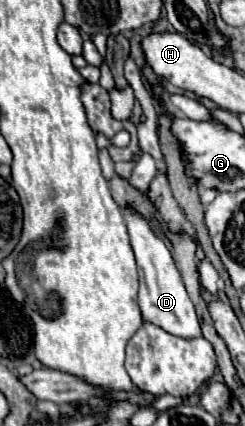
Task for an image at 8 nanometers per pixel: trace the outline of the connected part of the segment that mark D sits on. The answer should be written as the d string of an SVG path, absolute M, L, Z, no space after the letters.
M132 204L124 206L122 214L124 214L126 226L128 226L130 246L134 250L136 266L138 266L138 304L140 304L142 320L150 322L150 324L158 324L158 328L170 332L172 336L184 338L184 340L192 340L192 338L202 336L194 304L192 304L192 300L190 300L190 296L188 296L188 292L184 288L180 270L176 268L170 250L156 236L156 232L152 230L150 222Z

